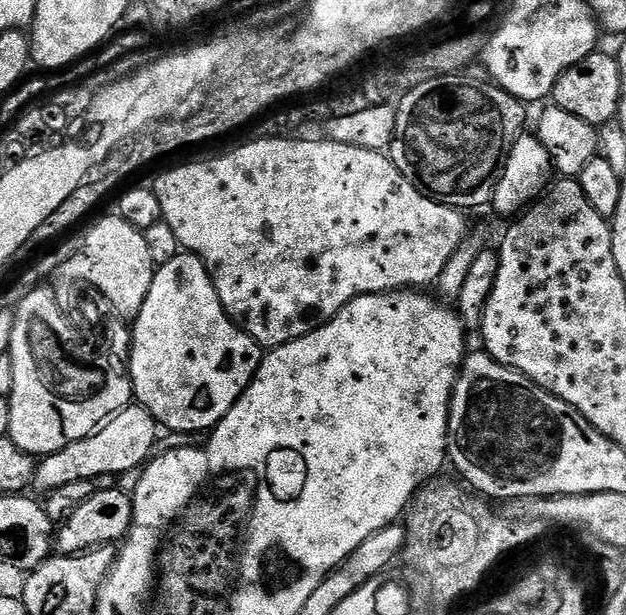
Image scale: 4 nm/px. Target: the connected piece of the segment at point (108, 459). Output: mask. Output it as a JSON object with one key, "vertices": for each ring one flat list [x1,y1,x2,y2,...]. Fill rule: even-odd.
{"vertices":[[138,405,126,407,89,437,73,441,73,445,65,445,65,449,57,453,42,456,35,470,34,486,40,487,43,493,50,493,61,485,69,485,69,481,86,479,98,481,104,477,124,475,134,467,142,468,156,450,155,431,157,432,156,421,144,407]]}

